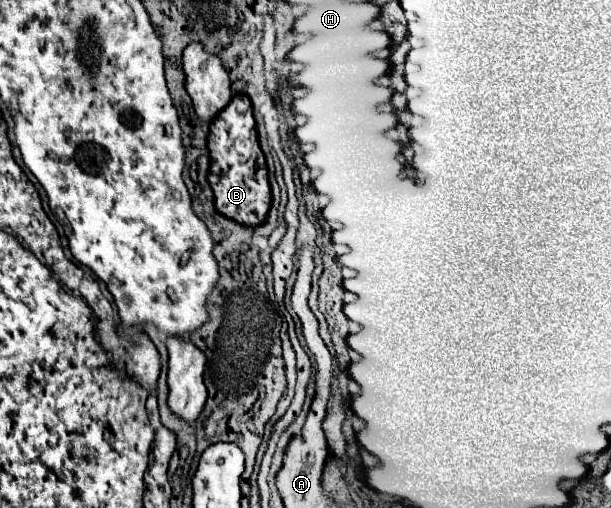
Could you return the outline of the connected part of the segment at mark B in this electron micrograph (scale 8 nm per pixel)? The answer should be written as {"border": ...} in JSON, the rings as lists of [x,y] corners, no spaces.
{"border":[[[236,93],[232,101],[218,113],[218,117],[212,119],[208,133],[208,149],[210,149],[208,181],[214,191],[216,209],[242,225],[260,225],[268,215],[272,195],[268,185],[266,159],[258,143],[252,103],[246,95]]]}

